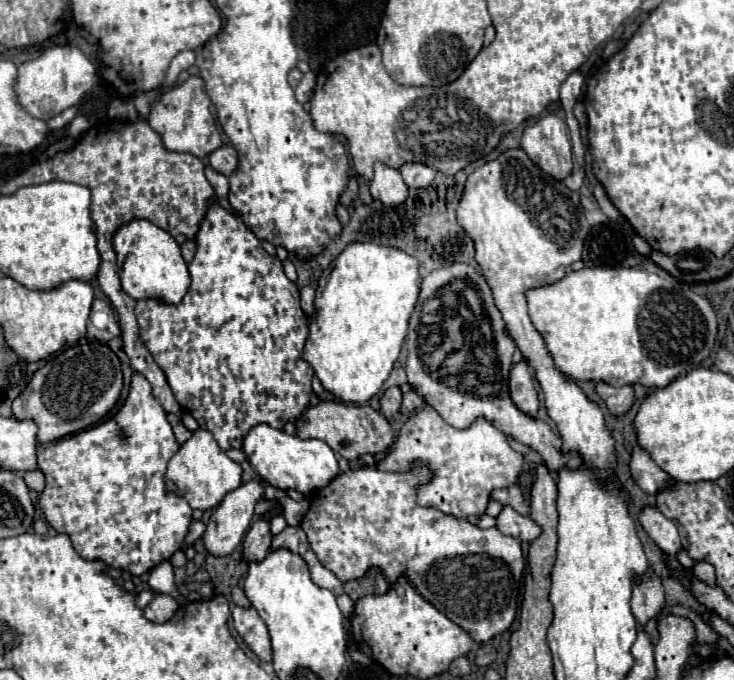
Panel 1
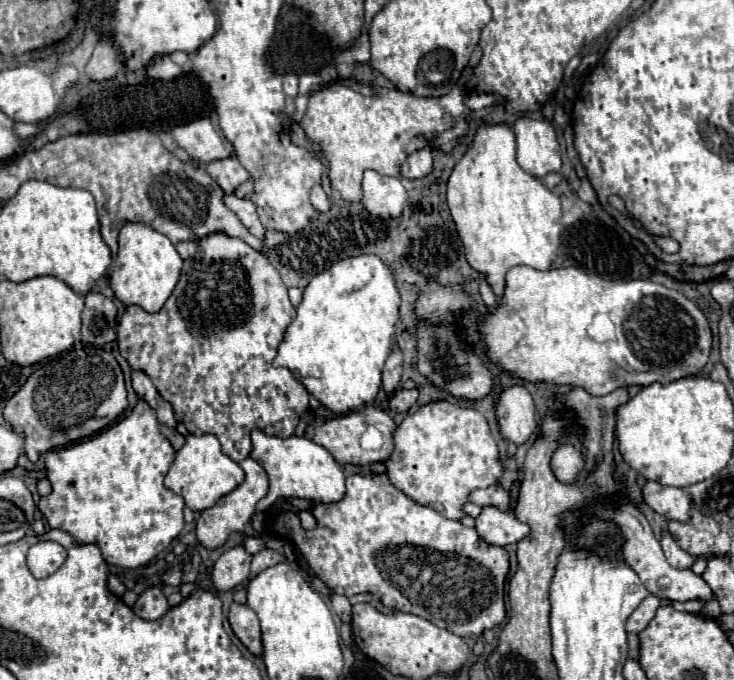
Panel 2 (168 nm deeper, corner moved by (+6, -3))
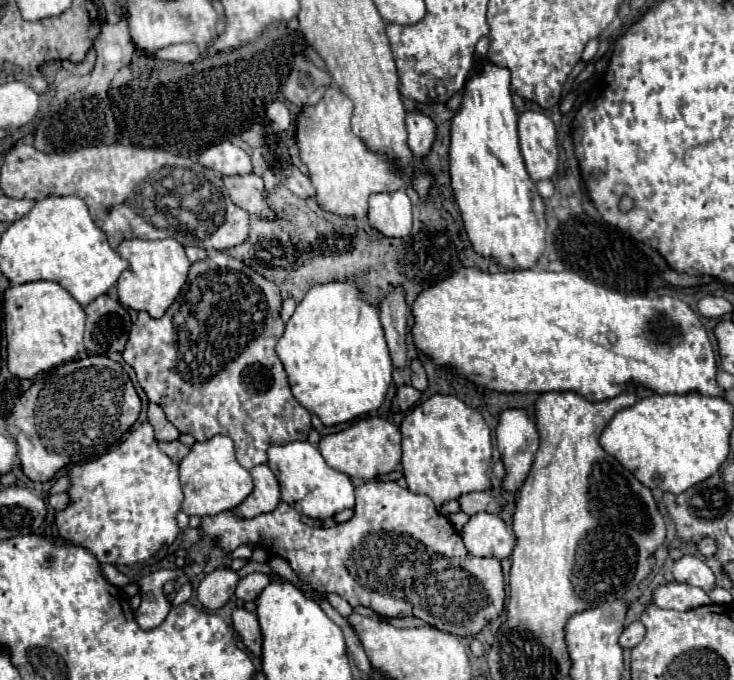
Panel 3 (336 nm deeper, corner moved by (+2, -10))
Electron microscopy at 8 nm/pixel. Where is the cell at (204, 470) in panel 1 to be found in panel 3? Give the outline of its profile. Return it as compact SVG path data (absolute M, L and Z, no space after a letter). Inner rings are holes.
M214 436L208 442L196 442L190 454L180 462L180 484L184 492L182 512L188 516L212 516L236 508L252 492L252 476L234 456L234 442L228 436Z

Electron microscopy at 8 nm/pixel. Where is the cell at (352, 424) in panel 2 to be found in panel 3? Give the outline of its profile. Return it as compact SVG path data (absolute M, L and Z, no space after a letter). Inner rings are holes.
M368 416L368 418L360 418L358 422L354 422L354 426L336 432L336 434L328 434L320 440L318 444L324 460L338 472L344 472L350 478L376 478L380 474L388 474L396 468L396 464L400 462L400 430L390 424L384 418L378 416Z

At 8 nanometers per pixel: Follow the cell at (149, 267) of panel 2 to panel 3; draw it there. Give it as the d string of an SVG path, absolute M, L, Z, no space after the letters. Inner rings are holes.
M130 238L130 240L120 242L118 254L130 264L128 270L120 274L118 284L116 284L120 304L138 312L146 310L152 318L162 318L168 306L178 296L188 276L190 260L184 254L184 246L178 244L174 238L166 238L166 240Z

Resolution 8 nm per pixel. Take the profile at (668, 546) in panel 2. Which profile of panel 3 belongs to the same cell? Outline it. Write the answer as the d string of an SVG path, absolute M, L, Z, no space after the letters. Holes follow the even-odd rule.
M686 554L680 560L676 560L672 566L672 576L676 582L698 586L706 592L716 586L716 576L714 576L712 568L700 556Z

